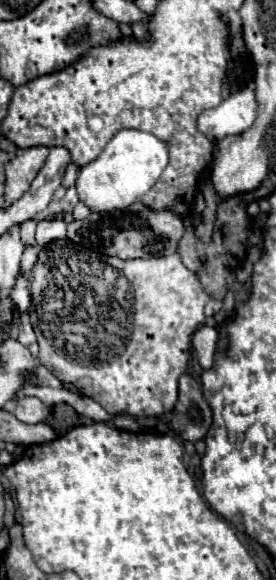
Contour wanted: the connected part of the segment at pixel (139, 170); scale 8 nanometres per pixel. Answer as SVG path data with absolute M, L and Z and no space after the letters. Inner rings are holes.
M120 130L106 144L102 154L90 164L82 166L76 188L80 200L96 212L112 212L128 208L132 202L142 198L162 176L168 164L168 144L150 132L142 130Z

